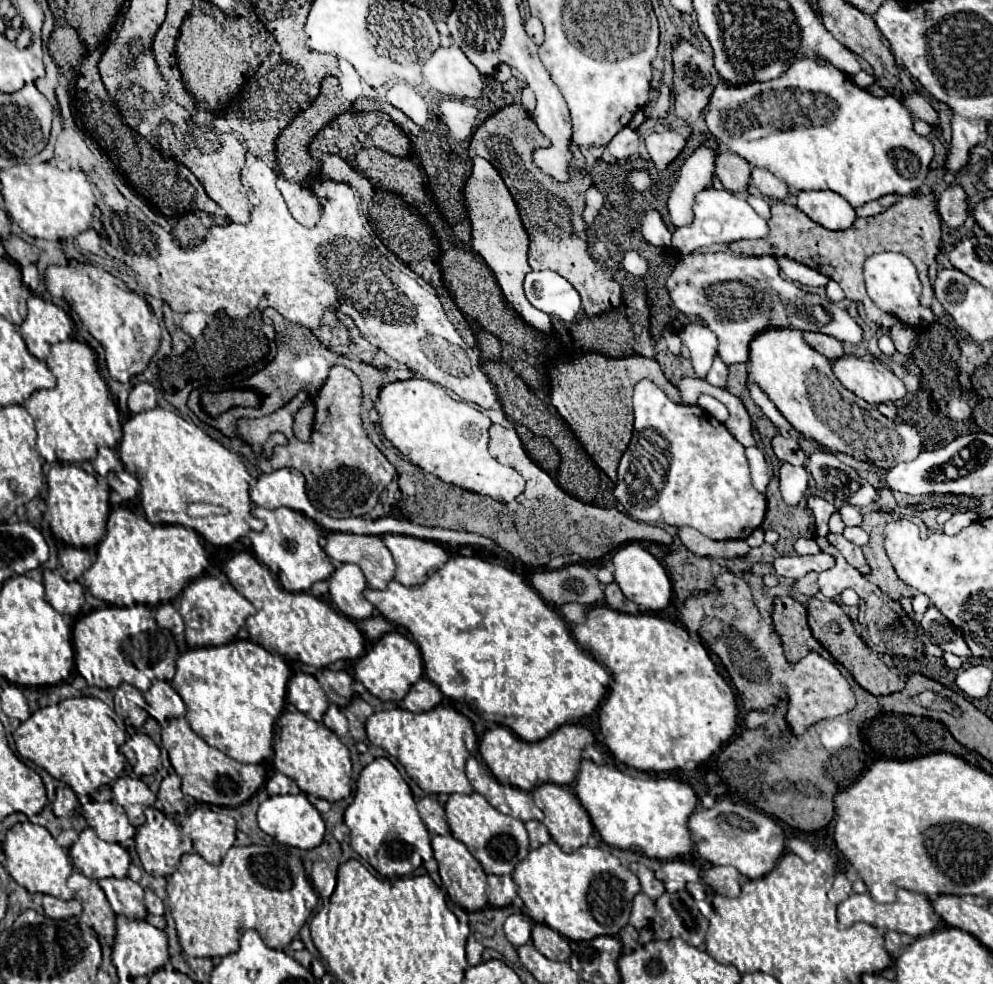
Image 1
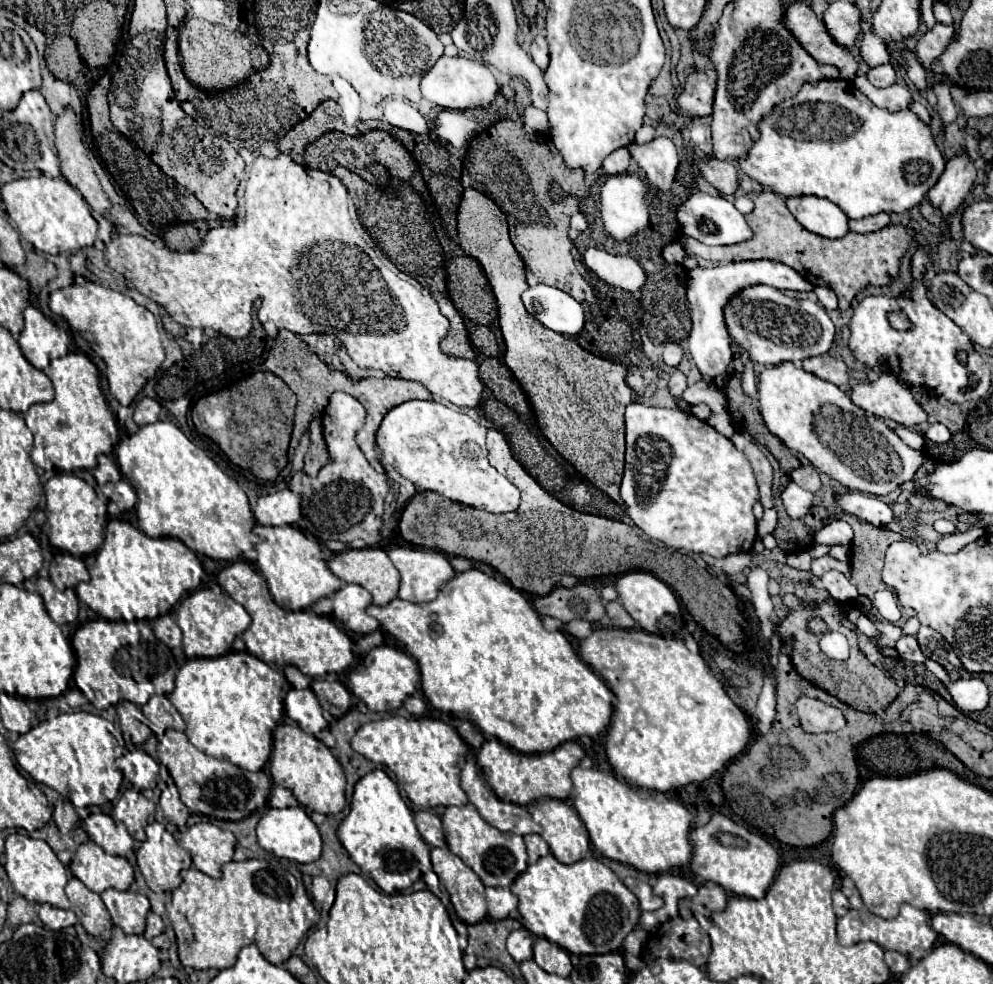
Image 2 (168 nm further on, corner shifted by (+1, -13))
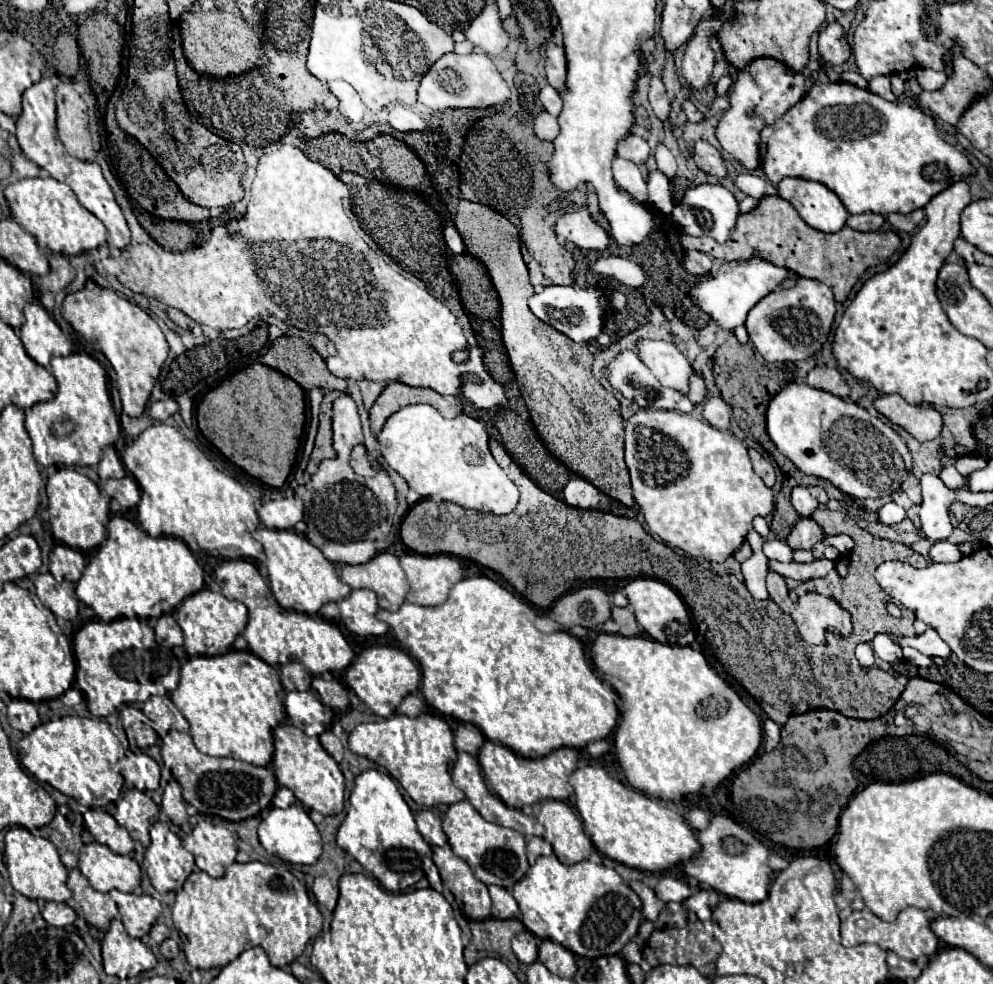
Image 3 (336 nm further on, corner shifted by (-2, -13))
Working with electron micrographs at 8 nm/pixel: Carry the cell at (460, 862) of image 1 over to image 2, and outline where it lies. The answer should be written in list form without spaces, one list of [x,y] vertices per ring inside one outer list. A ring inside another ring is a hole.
[[[433,847],[430,852],[433,871],[451,895],[457,915],[465,923],[479,923],[487,917],[485,885],[481,879],[447,847]]]

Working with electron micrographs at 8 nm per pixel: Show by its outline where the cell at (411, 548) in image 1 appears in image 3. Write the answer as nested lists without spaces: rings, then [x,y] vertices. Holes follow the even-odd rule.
[[[408,553],[400,557],[400,565],[410,583],[406,601],[416,605],[444,603],[452,585],[464,577],[460,561],[450,555]]]

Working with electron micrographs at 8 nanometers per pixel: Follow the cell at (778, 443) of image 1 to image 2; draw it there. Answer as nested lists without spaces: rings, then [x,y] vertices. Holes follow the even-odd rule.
[[[811,465],[807,467],[799,467],[797,471],[791,473],[791,479],[793,483],[797,483],[799,487],[811,491],[811,493],[817,493],[821,489],[821,479],[819,479],[819,471]]]

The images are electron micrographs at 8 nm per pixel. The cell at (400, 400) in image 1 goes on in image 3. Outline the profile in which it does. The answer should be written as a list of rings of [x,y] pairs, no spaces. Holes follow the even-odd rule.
[[[408,405],[394,415],[388,417],[382,431],[378,433],[380,453],[384,461],[406,479],[406,483],[422,497],[422,499],[442,499],[452,501],[456,505],[476,509],[482,513],[494,513],[494,515],[506,515],[512,513],[518,505],[518,487],[510,481],[510,477],[498,467],[494,461],[490,449],[488,449],[488,433],[486,427],[460,413],[454,419],[442,417],[432,405]]]

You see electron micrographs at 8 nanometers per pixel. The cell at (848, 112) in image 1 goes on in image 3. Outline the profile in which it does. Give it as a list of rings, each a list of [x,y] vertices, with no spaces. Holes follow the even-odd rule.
[[[846,81],[814,83],[806,97],[786,111],[774,125],[762,129],[762,171],[778,185],[780,179],[800,177],[824,183],[834,191],[850,213],[910,213],[924,207],[950,183],[972,173],[968,157],[940,139],[934,119],[910,103],[890,103],[868,89]]]

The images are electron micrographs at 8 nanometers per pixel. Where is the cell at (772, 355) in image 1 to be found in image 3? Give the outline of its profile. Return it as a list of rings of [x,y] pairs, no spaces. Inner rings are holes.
[[[790,381],[770,399],[768,411],[766,411],[766,427],[778,451],[784,457],[788,457],[800,471],[830,481],[834,487],[838,487],[842,493],[850,497],[878,499],[878,497],[892,495],[894,491],[900,489],[900,485],[908,477],[914,463],[912,453],[906,447],[906,441],[884,421],[870,415],[864,407],[860,407],[858,403],[850,399],[844,401],[828,391],[808,387],[806,383]]]

